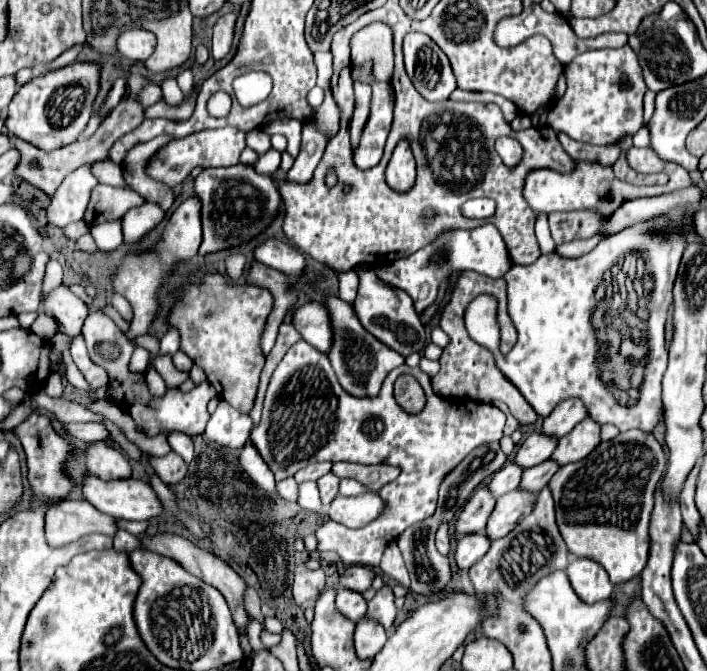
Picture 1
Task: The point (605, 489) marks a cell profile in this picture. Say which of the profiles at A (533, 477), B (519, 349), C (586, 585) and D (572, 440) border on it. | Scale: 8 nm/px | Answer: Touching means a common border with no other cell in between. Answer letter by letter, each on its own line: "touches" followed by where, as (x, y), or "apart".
A: touches (553, 475)
B: touches (637, 429)
C: touches (596, 564)
D: touches (583, 458)

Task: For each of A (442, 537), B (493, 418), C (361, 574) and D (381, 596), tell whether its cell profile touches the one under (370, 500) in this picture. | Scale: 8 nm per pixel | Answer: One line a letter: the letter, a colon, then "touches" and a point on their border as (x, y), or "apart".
A: apart
B: touches (366, 523)
C: apart
D: apart

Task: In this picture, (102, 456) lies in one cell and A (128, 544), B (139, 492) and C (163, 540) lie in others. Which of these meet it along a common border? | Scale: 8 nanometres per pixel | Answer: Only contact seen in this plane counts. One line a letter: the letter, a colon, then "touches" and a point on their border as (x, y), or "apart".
A: apart
B: touches (109, 480)
C: apart

